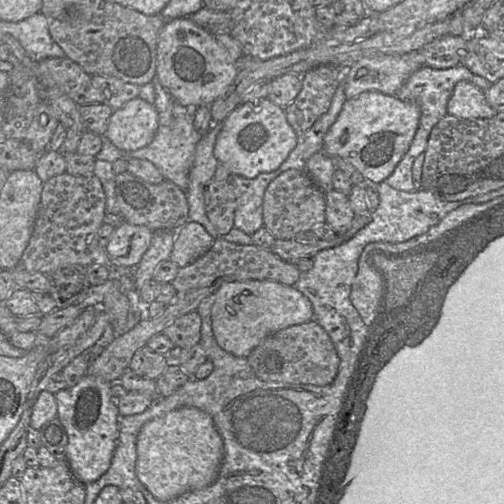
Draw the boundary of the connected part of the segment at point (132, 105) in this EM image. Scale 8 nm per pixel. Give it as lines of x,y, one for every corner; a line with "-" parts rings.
137,97
112,112
104,136
118,149
130,152
147,146
157,128
154,104

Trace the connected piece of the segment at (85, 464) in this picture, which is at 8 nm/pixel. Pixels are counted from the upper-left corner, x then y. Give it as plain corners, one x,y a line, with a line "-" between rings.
86,374
75,386
60,390
54,395
58,405
57,417
68,436
66,462
81,482
84,484
94,482
109,469
118,438
118,407
110,394
110,383

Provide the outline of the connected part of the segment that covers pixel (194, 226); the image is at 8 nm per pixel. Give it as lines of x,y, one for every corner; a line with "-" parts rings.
186,222
177,230
169,260
182,268
206,253
213,241
212,236
201,224

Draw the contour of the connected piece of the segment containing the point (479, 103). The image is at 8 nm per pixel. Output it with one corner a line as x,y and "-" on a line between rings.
459,81
447,102
447,113
459,118
491,119
495,111
487,102
485,92
468,81

